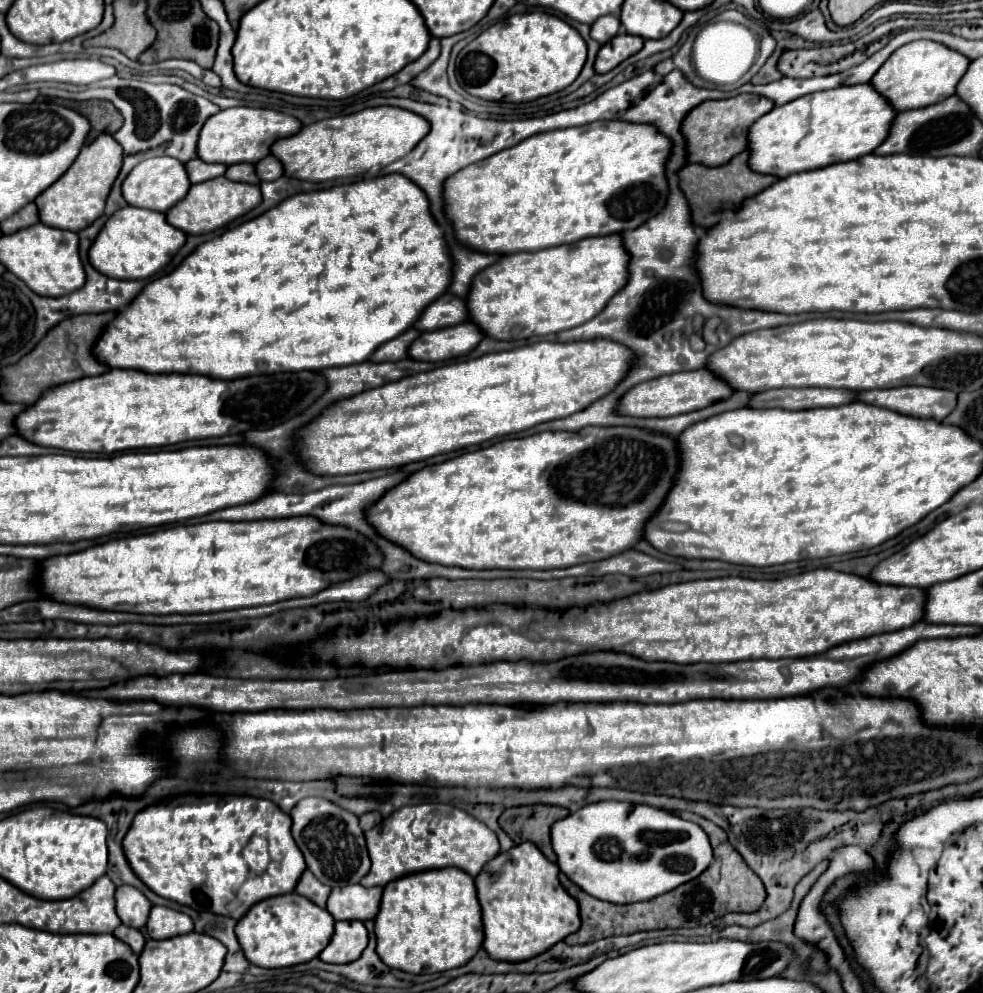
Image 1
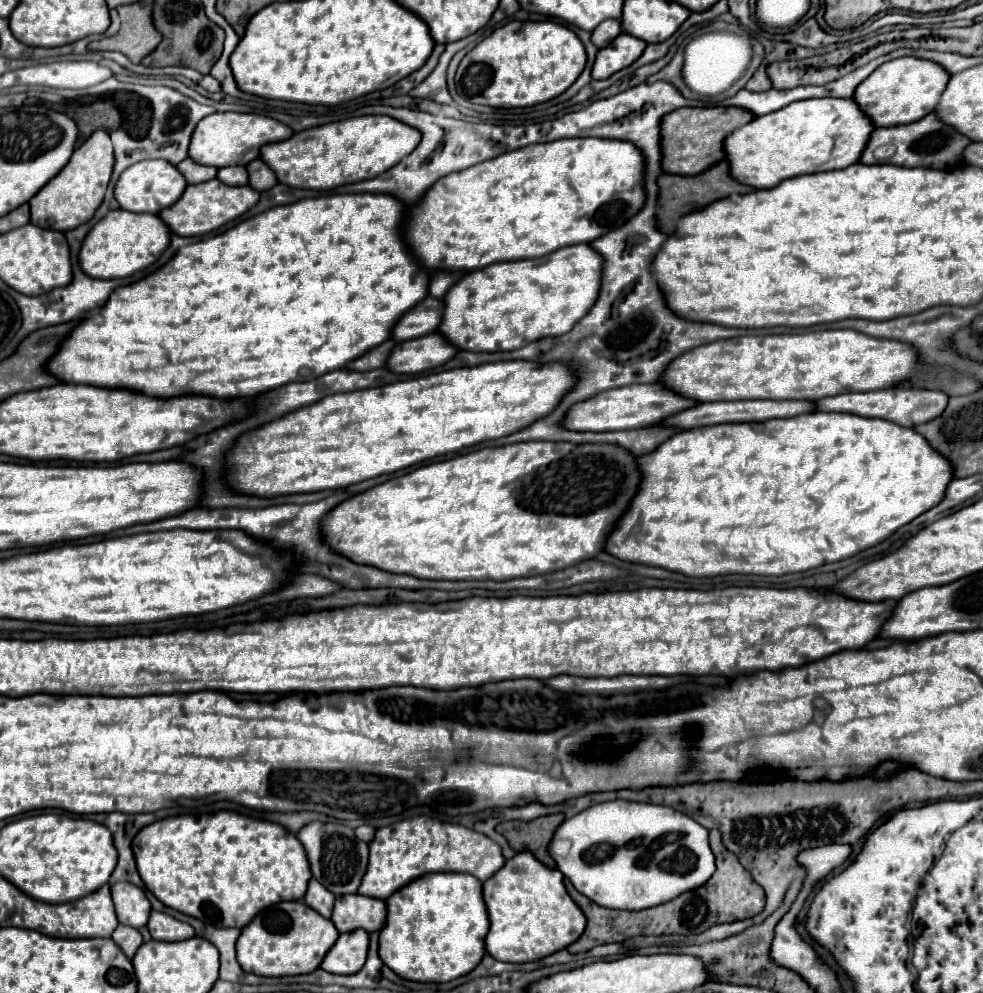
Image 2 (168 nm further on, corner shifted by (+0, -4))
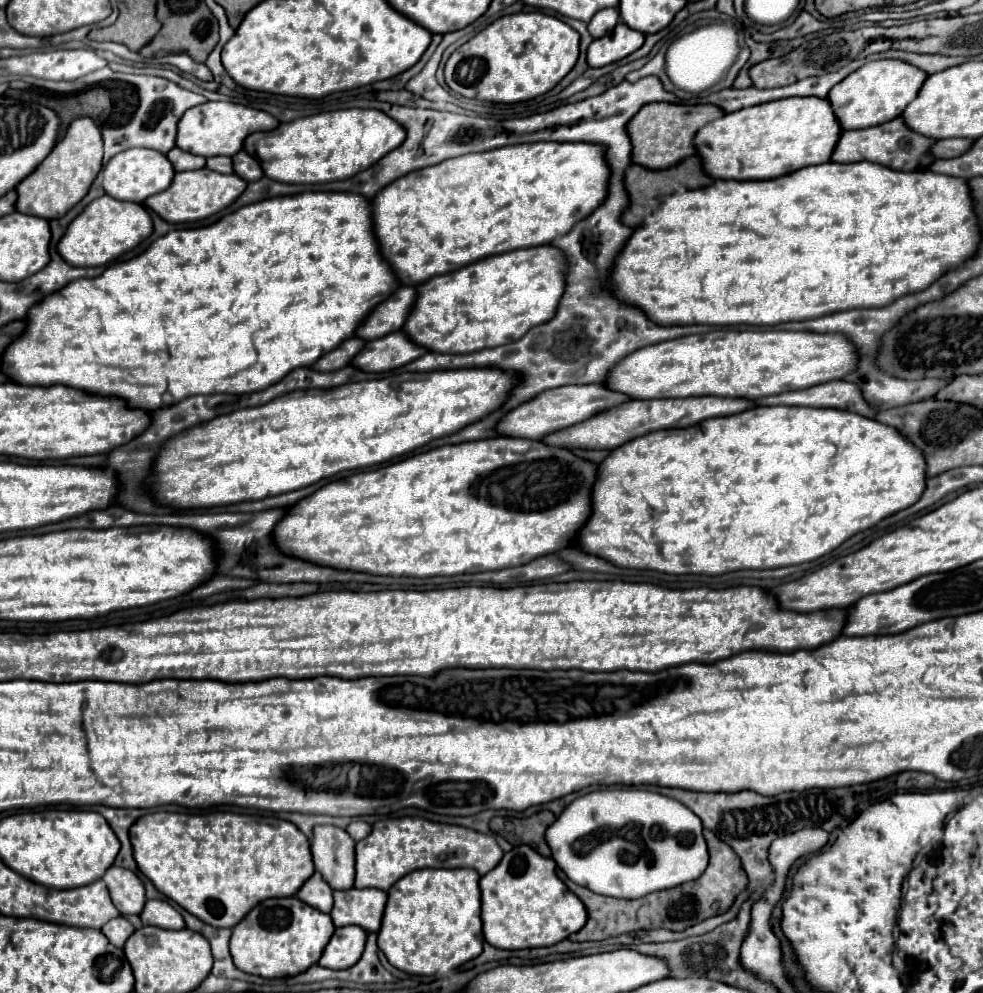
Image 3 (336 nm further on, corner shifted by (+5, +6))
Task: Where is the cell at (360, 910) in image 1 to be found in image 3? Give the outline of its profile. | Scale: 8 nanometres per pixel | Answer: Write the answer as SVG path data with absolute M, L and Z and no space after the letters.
M349 888L335 890L335 906L331 910L331 918L335 926L361 926L367 932L377 932L383 908L387 902L387 892L377 888Z

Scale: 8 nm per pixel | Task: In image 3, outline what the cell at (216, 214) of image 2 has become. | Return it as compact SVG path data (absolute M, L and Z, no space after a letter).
M201 168L201 170L193 170L193 172L177 172L173 178L173 184L167 190L163 190L161 194L147 198L145 206L155 210L163 220L179 224L179 222L207 218L207 216L227 208L231 202L235 202L243 194L245 188L247 188L247 182L235 174L219 174L209 168Z

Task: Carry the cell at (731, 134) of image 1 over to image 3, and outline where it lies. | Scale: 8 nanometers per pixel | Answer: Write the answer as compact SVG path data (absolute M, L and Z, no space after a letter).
M653 102L643 106L635 118L629 122L629 136L633 142L633 162L651 170L665 170L681 160L693 156L695 150L695 134L709 122L721 118L725 112L715 104L669 104L669 102Z

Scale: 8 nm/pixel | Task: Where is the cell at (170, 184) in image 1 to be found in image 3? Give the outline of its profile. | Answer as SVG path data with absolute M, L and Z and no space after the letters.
M131 148L125 152L119 152L115 158L107 162L103 168L103 188L109 196L117 200L129 200L143 204L149 196L159 194L171 186L171 180L175 176L175 170L171 168L171 162L165 154L149 150L149 148Z

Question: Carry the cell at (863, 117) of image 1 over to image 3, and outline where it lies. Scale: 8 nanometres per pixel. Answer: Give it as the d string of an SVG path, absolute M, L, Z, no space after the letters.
M799 96L743 108L715 122L709 122L695 136L695 148L703 158L703 168L713 178L767 180L791 174L803 166L831 160L839 134L843 132L833 116L827 98Z

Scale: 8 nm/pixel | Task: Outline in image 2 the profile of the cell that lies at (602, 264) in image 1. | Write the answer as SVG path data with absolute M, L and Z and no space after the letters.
M574 244L574 246L566 246L566 248L560 248L548 256L542 256L542 258L534 258L534 260L516 260L516 262L496 262L496 264L490 264L486 268L480 268L480 270L472 270L472 272L466 272L462 274L462 278L446 292L446 296L442 298L444 302L444 314L442 314L442 322L440 326L436 328L438 334L442 334L452 346L456 346L458 350L470 350L470 352L508 352L508 350L516 350L516 348L522 348L530 342L536 342L540 338L556 338L560 334L566 334L568 330L572 330L574 322L580 320L590 308L592 308L592 302L596 300L596 290L600 290L600 256L594 254L594 250L588 246L588 244Z

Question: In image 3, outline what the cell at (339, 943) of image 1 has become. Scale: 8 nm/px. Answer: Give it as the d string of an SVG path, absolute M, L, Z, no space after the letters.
M359 926L337 928L329 944L325 946L319 964L323 968L333 968L333 970L343 970L357 964L365 950L365 940L367 932Z

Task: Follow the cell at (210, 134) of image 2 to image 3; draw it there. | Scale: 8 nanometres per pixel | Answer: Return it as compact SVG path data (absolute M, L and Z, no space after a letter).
M205 102L201 106L195 106L183 114L179 120L179 130L177 130L177 146L203 156L235 156L239 150L243 150L243 140L251 132L261 132L261 130L271 130L277 128L279 122L271 114L263 110L255 110L249 106L233 104L233 102Z

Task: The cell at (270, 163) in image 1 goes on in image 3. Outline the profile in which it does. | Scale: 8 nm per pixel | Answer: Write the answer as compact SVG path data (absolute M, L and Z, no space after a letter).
M243 150L233 156L233 168L237 176L243 176L245 182L255 182L263 178L263 168L259 168L259 162Z

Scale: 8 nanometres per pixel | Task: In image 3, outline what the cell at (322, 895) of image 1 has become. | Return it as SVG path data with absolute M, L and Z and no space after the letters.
M315 872L297 892L297 898L303 900L305 904L321 910L321 912L331 912L333 908L333 890L331 886L323 880L319 872Z

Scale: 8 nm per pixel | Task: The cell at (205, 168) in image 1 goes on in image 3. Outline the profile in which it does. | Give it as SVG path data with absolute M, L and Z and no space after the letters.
M173 148L173 150L167 154L167 158L171 160L171 164L173 164L173 168L175 168L177 172L199 170L199 168L205 166L205 158L203 158L203 156L189 154L189 152L181 150L181 148Z

